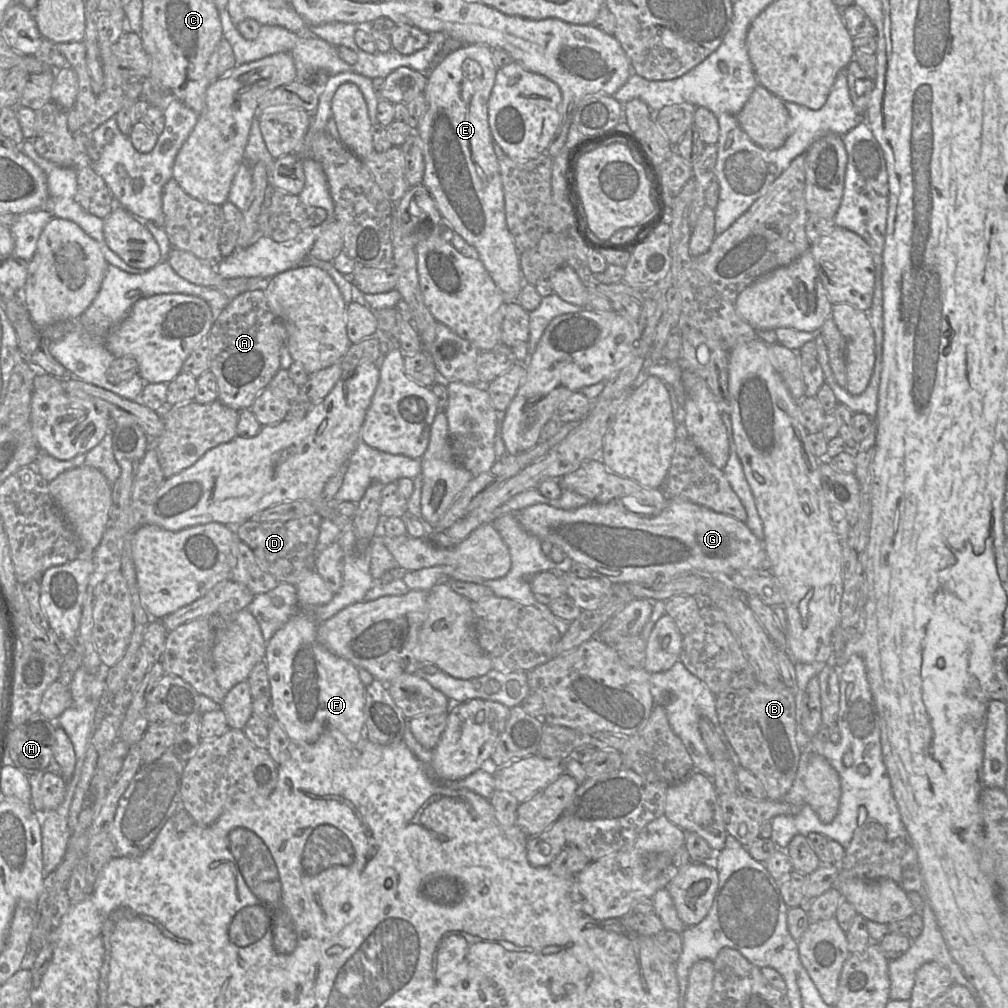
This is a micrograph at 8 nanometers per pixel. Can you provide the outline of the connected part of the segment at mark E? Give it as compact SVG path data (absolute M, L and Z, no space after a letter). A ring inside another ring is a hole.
M463 45L449 53L428 72L427 84L423 92L427 110L414 132L422 141L425 162L422 184L434 199L440 214L455 233L477 250L478 259L505 297L508 300L517 300L524 282L520 270L519 253L506 222L499 162L493 148L488 117L488 101L497 70L492 49L487 45Z

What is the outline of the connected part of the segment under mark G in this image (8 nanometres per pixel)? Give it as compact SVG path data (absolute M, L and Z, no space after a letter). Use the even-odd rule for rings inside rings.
M669 500L656 516L646 516L624 507L622 502L595 503L574 510L563 510L548 504L535 504L517 513L524 530L560 547L574 563L588 567L593 575L606 576L613 584L670 581L682 573L700 570L718 577L730 577L740 569L768 569L770 562L760 541L742 522L730 515L715 512L705 506L681 500Z

